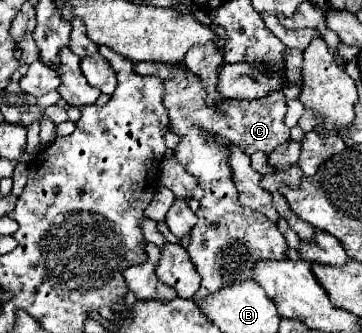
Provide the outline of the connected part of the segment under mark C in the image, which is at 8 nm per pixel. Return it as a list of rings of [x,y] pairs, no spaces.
[[[140,62],[136,64],[138,74],[154,74],[162,78],[166,86],[164,106],[170,118],[170,132],[174,132],[180,142],[176,146],[176,160],[198,178],[206,196],[202,206],[196,212],[198,224],[192,228],[188,254],[196,272],[202,278],[200,290],[192,298],[194,302],[212,296],[224,288],[224,284],[234,284],[236,280],[252,280],[252,264],[256,260],[284,260],[288,244],[278,232],[274,222],[268,222],[262,214],[256,214],[248,208],[242,208],[238,202],[238,192],[232,184],[232,168],[228,164],[228,144],[236,144],[244,154],[264,152],[270,154],[278,146],[288,142],[290,128],[284,124],[286,100],[282,92],[270,92],[268,96],[254,102],[224,100],[220,108],[212,108],[204,100],[204,84],[192,78],[192,74],[166,66]]]

